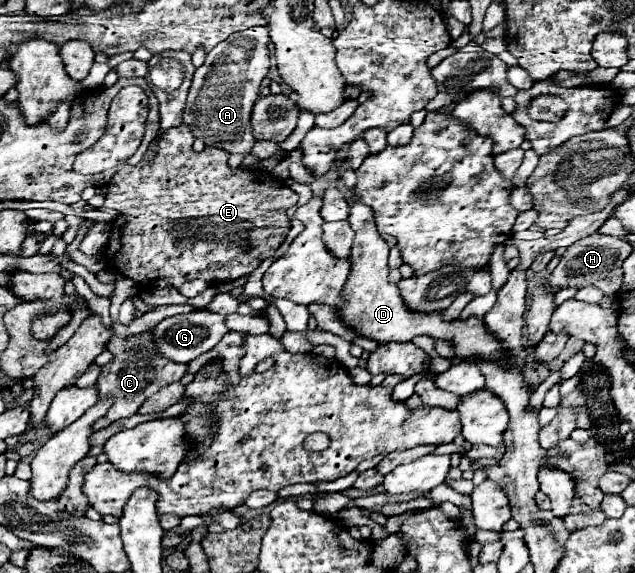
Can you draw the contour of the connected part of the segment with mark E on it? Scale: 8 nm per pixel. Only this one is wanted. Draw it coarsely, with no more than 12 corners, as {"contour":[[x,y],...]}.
{"contour":[[187,125],[119,169],[105,259],[141,291],[271,257],[299,195]]}

